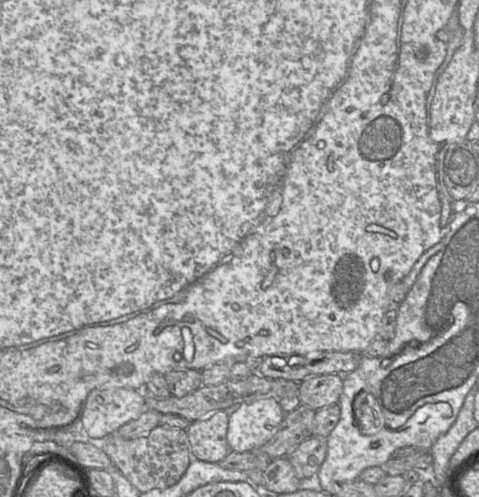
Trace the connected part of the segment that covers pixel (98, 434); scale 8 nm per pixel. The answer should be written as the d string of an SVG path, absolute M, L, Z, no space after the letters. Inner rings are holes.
M104 388L92 390L82 401L80 423L91 438L103 438L140 417L146 410L142 390Z

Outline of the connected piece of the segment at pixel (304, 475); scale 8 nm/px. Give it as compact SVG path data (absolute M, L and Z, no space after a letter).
M312 435L292 450L287 456L297 477L303 481L317 474L328 452L327 437Z

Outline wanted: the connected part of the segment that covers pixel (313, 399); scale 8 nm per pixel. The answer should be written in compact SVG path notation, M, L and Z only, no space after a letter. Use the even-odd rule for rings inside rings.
M326 374L308 377L299 385L301 405L319 410L338 403L343 391L343 375Z

